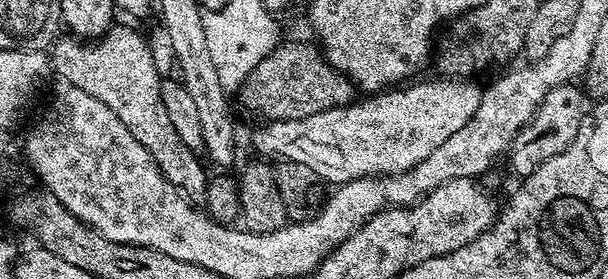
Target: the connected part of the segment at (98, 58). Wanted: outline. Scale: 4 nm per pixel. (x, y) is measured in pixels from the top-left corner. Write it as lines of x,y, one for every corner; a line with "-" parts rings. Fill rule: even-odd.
119,23
112,24
103,36
94,39
66,36
55,45
55,53
59,56
59,73
67,80
64,82
70,88
85,91
85,95
101,99
101,103
105,103
105,107
109,107
109,111
113,111
117,119
129,127
133,139
137,139
137,143
149,151
169,183
192,198
202,198
209,173
203,170
197,153
181,141
169,119
164,100
161,99
161,74
146,39
137,30

